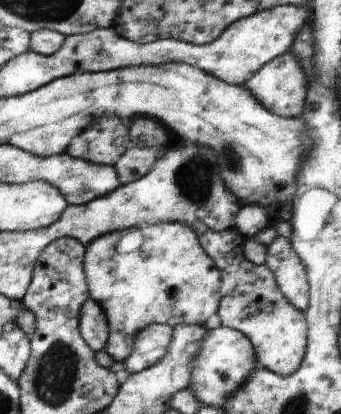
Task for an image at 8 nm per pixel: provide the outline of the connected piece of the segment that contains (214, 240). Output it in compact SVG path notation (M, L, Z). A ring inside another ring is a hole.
M237 227L223 232L207 229L199 239L222 272L224 298L218 312L221 324L249 338L259 366L279 376L291 376L297 372L308 346L308 321L304 312L281 292L276 276L267 265L256 265L247 260L243 248L246 238Z

